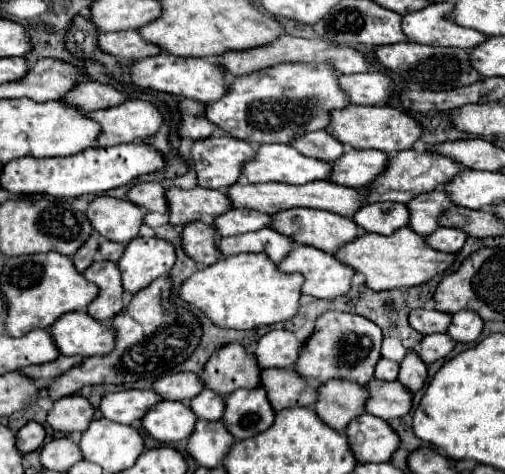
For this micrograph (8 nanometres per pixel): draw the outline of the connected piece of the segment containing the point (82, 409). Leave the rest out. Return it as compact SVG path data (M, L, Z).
M70 395L54 401L52 411L48 413L48 425L54 431L62 433L74 433L74 431L86 431L94 417L94 407L90 401L82 395Z

